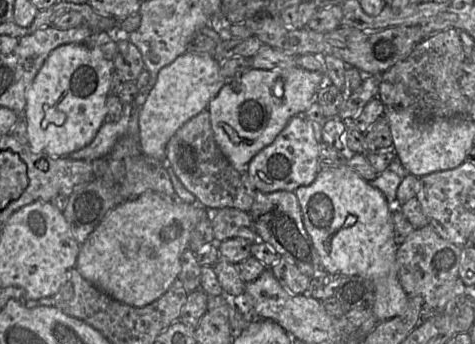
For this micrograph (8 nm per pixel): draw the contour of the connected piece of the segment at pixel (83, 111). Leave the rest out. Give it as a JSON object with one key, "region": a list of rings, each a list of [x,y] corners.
{"region":[[[75,43],[54,49],[26,91],[26,106],[21,117],[26,122],[28,145],[32,153],[61,158],[90,144],[105,122],[113,72],[112,62],[105,59],[99,49]]]}

